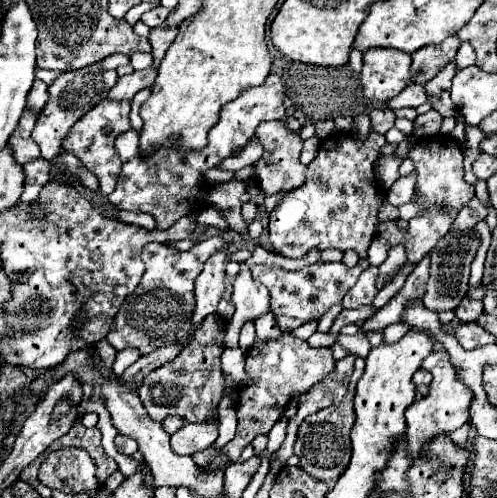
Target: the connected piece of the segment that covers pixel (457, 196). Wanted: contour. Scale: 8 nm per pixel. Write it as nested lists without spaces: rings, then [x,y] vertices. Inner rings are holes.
[[[438,134],[438,136],[432,136],[432,138],[420,140],[418,146],[414,146],[408,152],[408,158],[416,166],[418,178],[416,178],[414,198],[418,200],[418,204],[422,204],[422,210],[416,218],[410,220],[410,228],[406,232],[400,232],[396,222],[380,222],[378,238],[388,240],[392,246],[394,244],[404,244],[406,254],[408,254],[408,262],[416,264],[450,230],[454,218],[460,212],[460,208],[456,204],[466,204],[468,206],[468,202],[474,196],[474,186],[464,180],[464,168],[462,168],[464,154],[462,154],[460,144],[456,140],[452,140],[450,136]]]

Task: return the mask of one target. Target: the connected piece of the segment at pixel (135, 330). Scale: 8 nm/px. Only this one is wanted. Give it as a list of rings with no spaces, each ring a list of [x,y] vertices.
[[[212,236],[188,252],[178,252],[166,244],[148,244],[142,250],[142,260],[146,264],[146,272],[142,276],[140,286],[124,300],[120,314],[116,314],[114,330],[108,334],[108,342],[116,346],[116,350],[138,348],[140,354],[150,354],[158,346],[166,346],[182,338],[192,328],[192,306],[194,306],[194,280],[204,268],[204,262],[216,254],[218,250],[226,250],[228,244],[222,236]]]

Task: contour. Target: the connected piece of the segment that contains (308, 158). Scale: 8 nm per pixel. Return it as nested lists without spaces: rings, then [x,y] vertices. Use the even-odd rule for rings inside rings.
[[[312,136],[312,138],[308,138],[308,140],[304,142],[304,150],[302,150],[300,160],[302,160],[304,164],[310,164],[310,162],[316,158],[316,154],[318,154],[318,138]]]

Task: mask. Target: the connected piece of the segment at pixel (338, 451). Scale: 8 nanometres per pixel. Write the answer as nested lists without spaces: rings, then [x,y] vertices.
[[[356,358],[356,366],[352,372],[352,378],[350,378],[346,398],[342,402],[338,402],[336,406],[330,406],[328,410],[320,410],[320,414],[312,414],[312,418],[306,418],[298,430],[294,454],[300,458],[300,468],[306,470],[316,480],[324,480],[324,482],[338,480],[350,464],[350,456],[352,456],[350,430],[356,420],[352,402],[354,402],[354,394],[356,394],[356,382],[360,380],[362,372],[364,372],[364,360]]]

